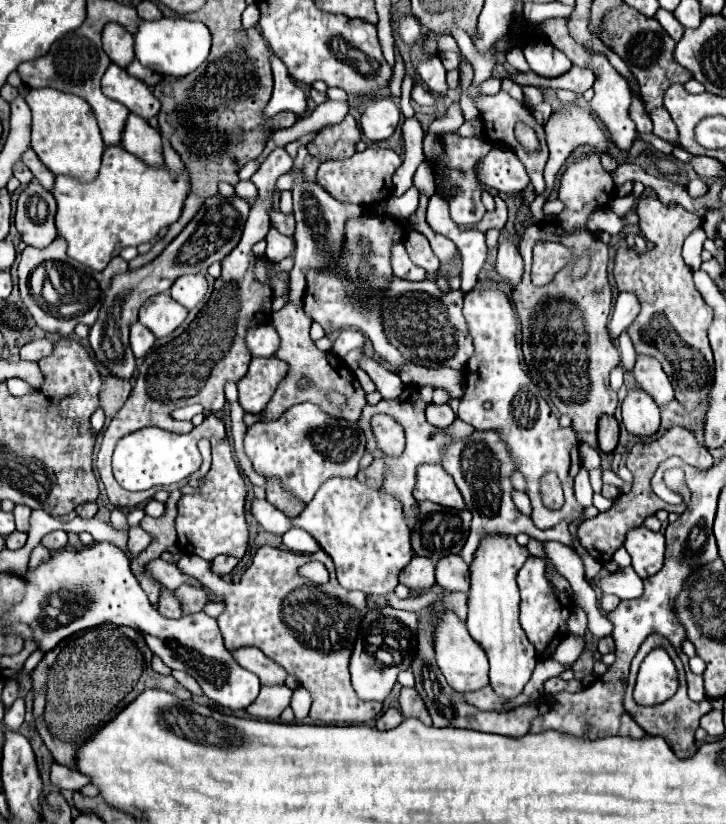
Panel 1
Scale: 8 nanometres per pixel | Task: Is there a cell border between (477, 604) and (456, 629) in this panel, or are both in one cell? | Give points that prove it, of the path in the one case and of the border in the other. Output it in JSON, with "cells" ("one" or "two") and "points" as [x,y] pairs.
{"cells":"two","points":[[465,621],[468,632],[480,644],[484,652],[486,652],[486,656],[488,656],[490,662],[489,685]]}

